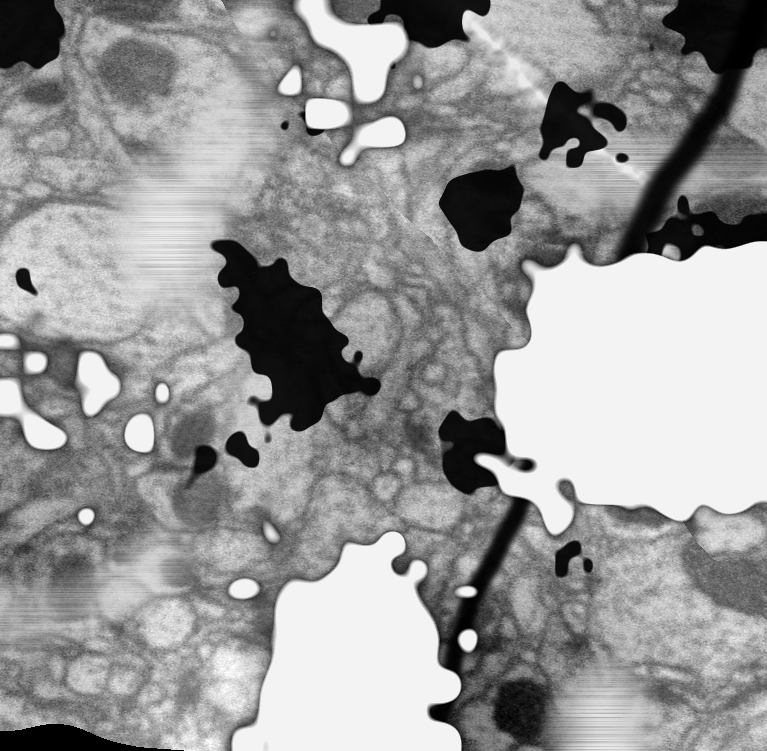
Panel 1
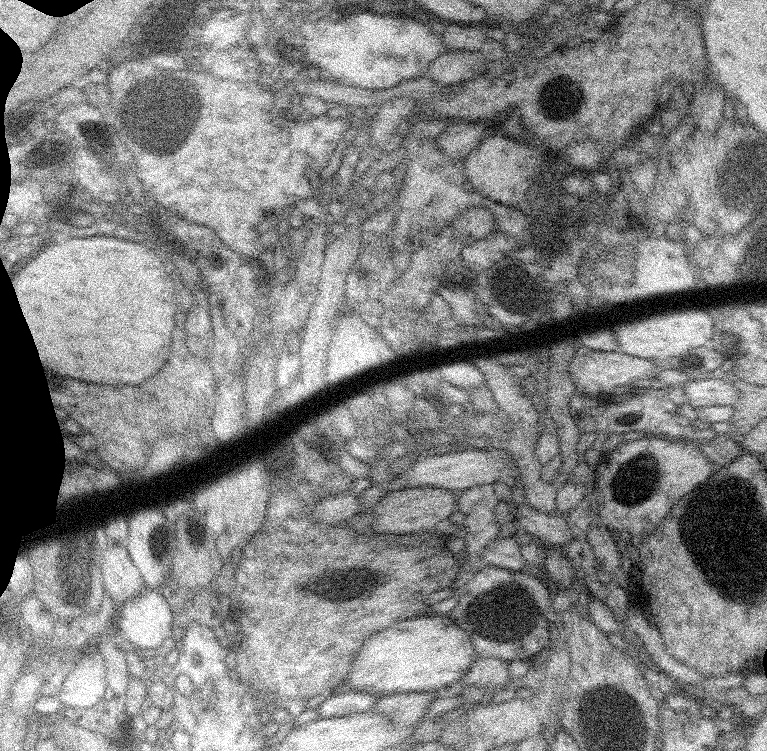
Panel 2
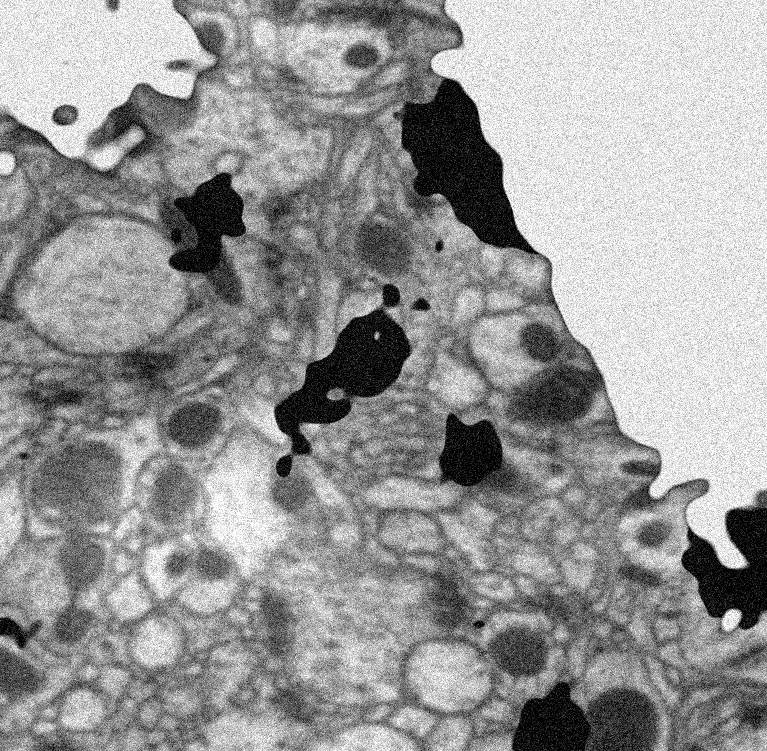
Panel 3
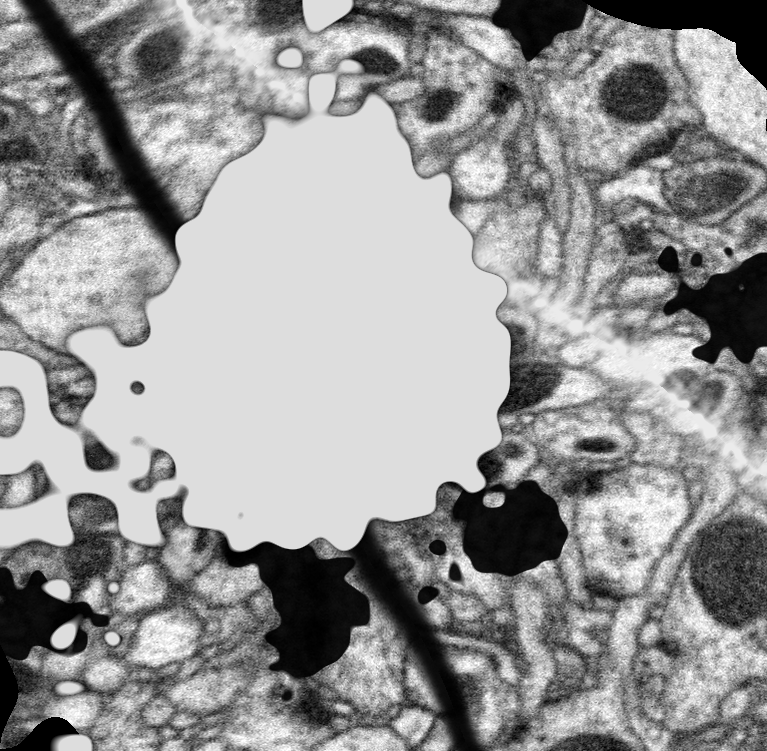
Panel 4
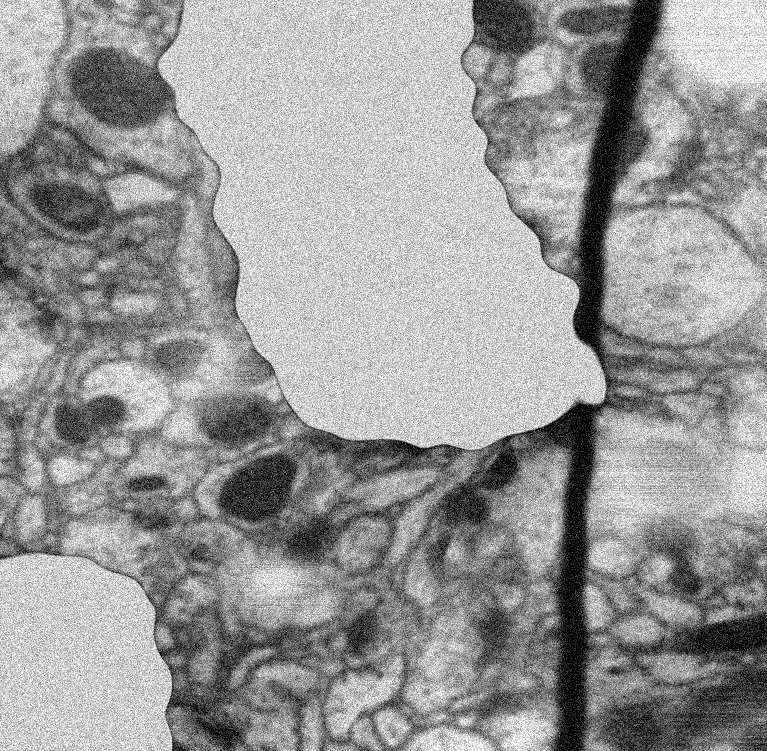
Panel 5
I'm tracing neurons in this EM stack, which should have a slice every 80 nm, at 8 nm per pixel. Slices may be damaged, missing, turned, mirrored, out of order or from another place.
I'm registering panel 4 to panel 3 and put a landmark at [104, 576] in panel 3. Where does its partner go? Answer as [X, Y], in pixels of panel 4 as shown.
[111, 573]

